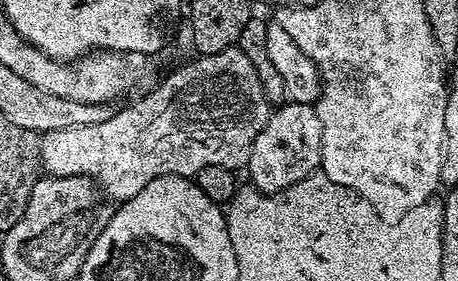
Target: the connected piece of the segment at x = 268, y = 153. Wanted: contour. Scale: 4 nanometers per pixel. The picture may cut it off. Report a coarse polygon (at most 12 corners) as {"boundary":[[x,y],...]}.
{"boundary":[[315,105],[269,113],[246,167],[264,194],[317,173]]}

